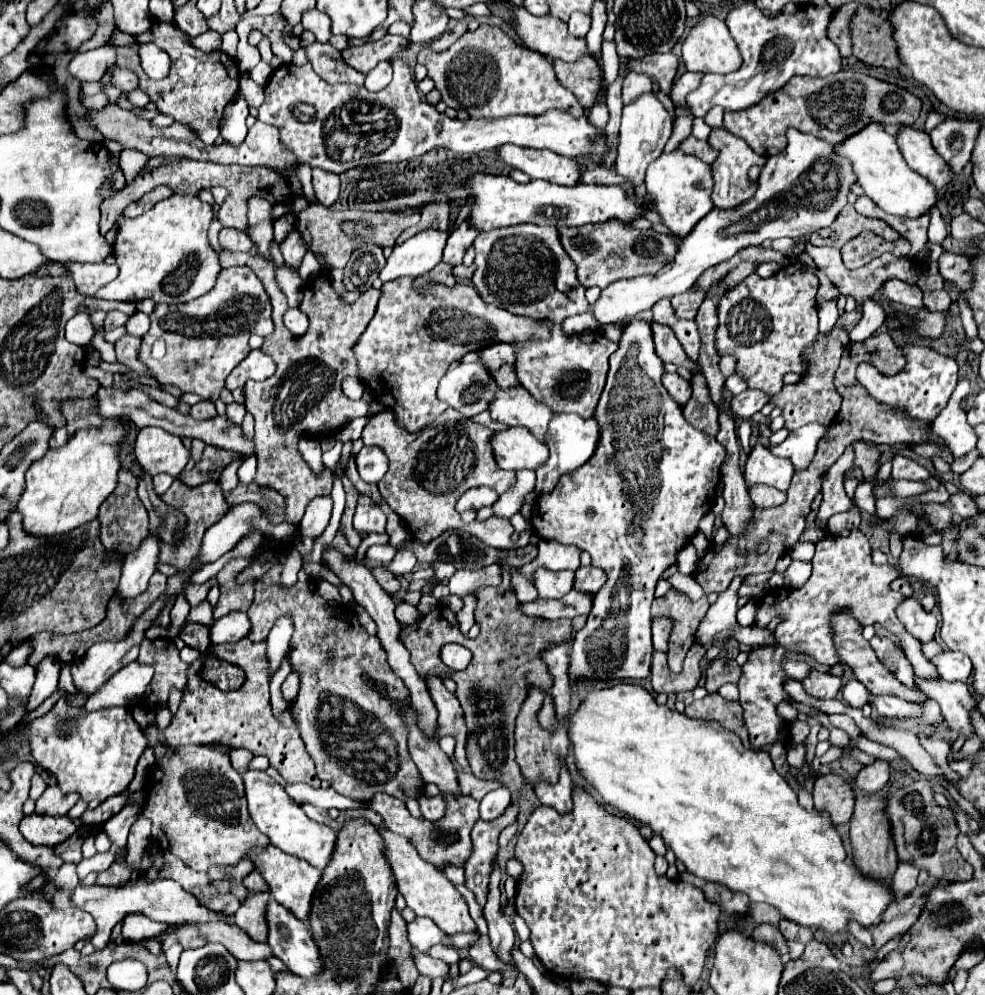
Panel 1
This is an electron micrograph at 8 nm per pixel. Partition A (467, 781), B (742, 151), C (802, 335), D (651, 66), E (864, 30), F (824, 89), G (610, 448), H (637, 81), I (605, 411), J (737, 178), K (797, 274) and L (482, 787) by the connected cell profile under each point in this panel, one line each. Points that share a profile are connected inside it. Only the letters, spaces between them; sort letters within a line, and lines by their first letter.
A L
B J
C K
D
E
F
G I
H

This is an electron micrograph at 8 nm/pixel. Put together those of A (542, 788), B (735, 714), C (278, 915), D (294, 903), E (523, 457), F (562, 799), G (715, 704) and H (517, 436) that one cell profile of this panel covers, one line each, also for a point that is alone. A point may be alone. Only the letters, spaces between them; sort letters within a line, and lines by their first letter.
A F
B G
C
D
E H

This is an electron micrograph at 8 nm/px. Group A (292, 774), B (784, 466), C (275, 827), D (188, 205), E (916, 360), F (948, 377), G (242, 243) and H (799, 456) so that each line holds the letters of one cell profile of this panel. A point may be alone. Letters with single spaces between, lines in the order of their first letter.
A
B
C
D
E F
G
H

